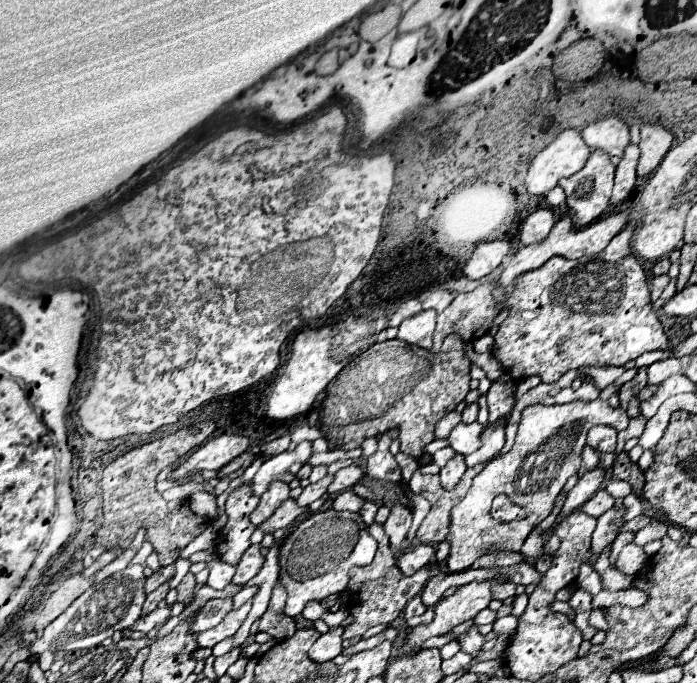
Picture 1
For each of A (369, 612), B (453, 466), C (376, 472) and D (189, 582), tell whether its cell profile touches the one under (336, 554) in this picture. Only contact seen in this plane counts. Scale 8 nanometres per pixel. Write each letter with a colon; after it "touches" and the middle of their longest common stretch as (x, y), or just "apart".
A: touches (358, 566)
B: apart
C: apart
D: apart

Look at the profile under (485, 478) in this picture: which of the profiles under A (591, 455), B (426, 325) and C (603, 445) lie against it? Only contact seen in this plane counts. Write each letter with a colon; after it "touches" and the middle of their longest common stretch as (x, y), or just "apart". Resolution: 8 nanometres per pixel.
A: touches (581, 458)
B: apart
C: touches (598, 425)

